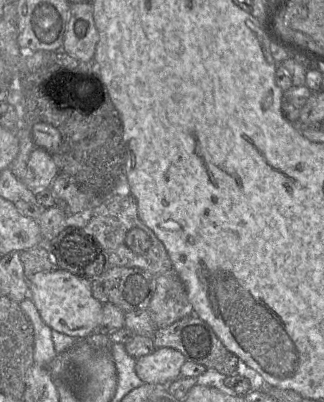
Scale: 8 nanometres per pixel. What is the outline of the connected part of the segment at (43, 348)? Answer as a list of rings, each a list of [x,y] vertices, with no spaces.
[[[30,297],[21,301],[19,306],[30,319],[34,329],[34,363],[46,367],[57,355],[52,340],[52,330],[44,323]]]

